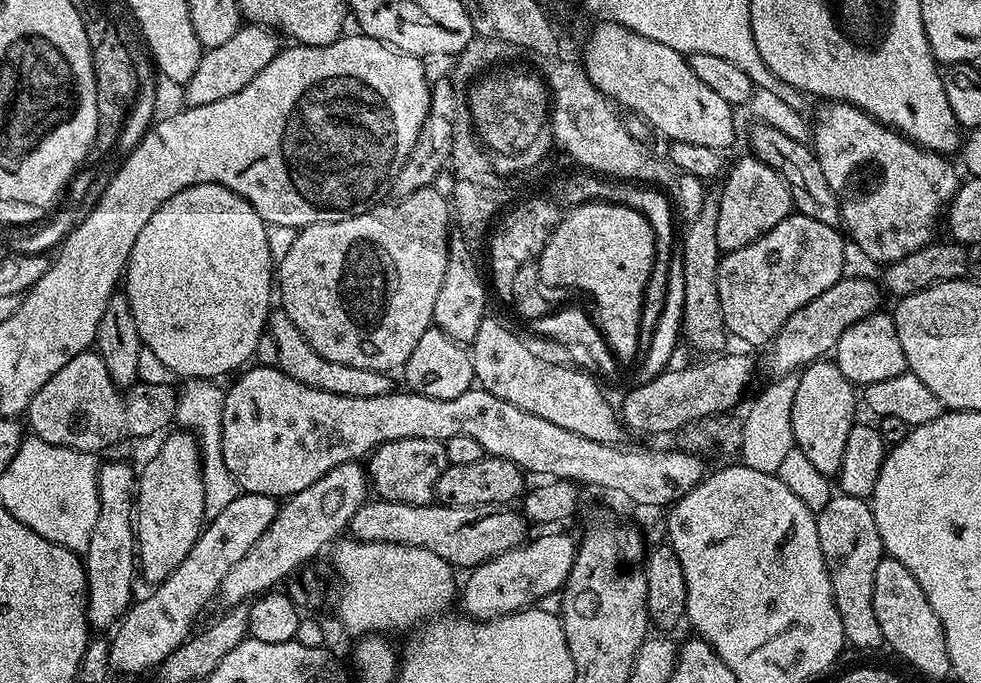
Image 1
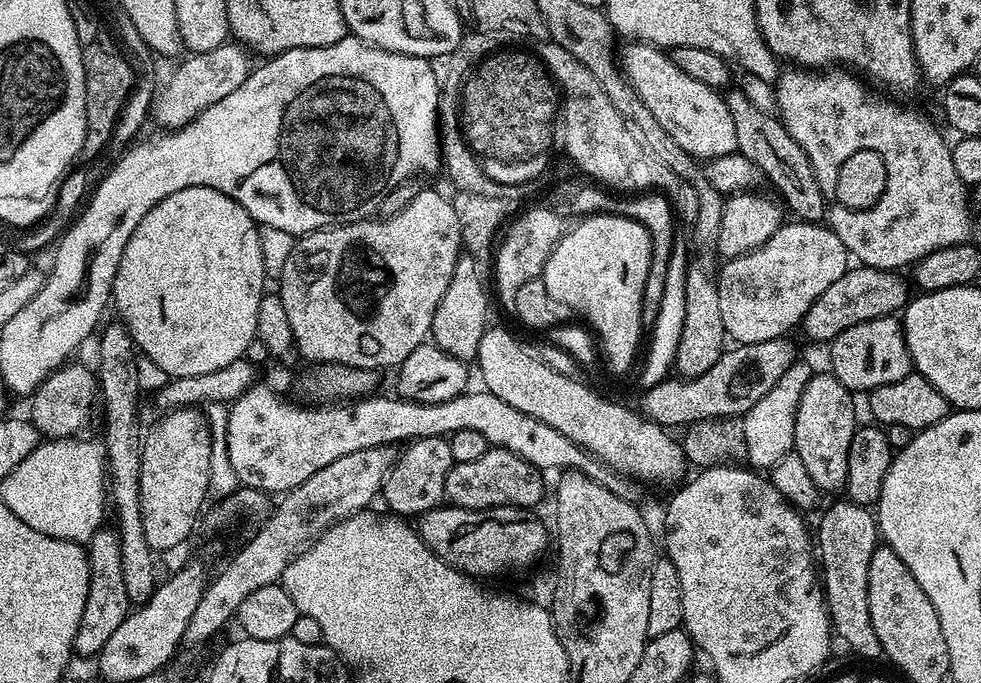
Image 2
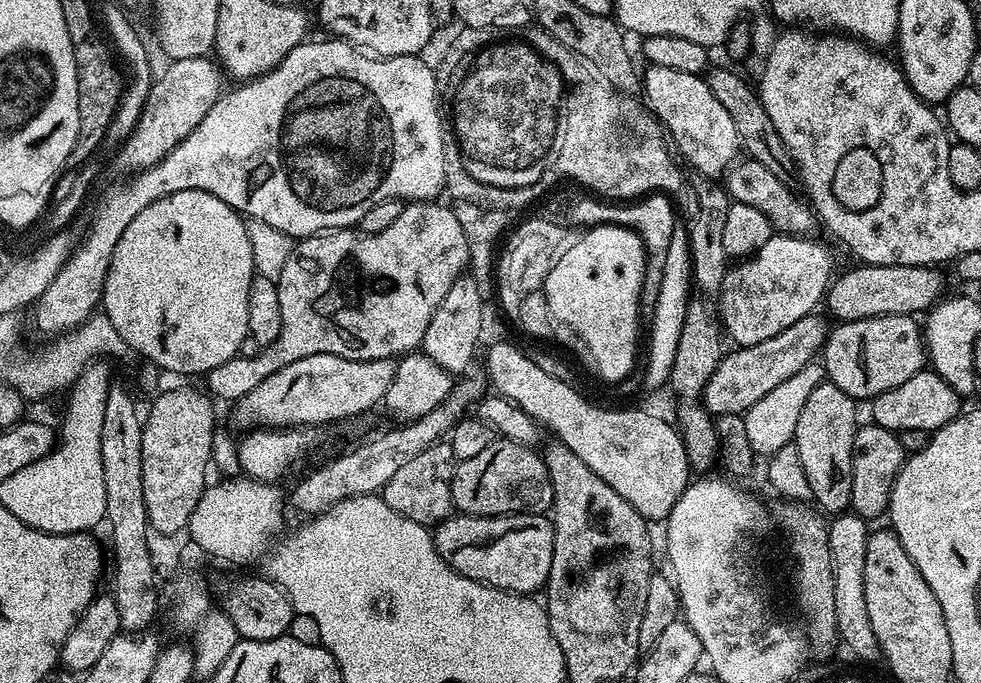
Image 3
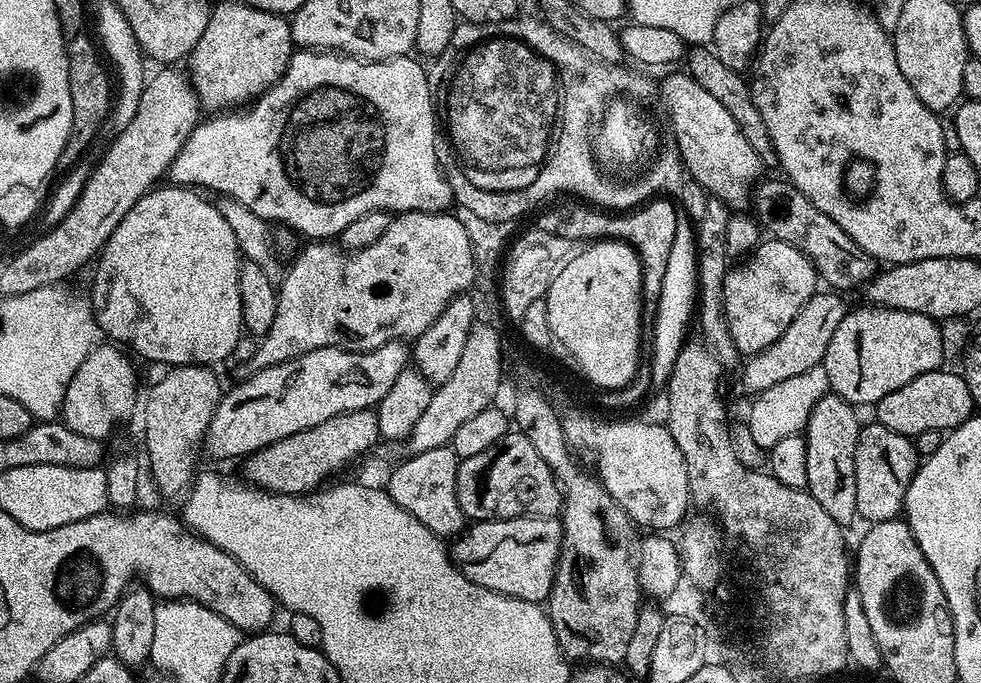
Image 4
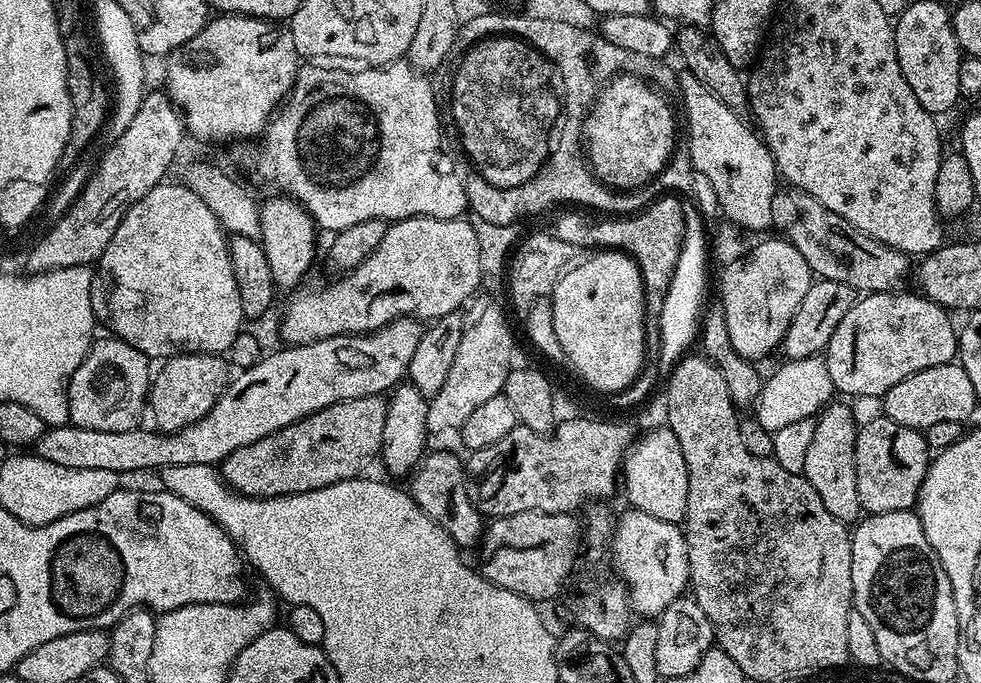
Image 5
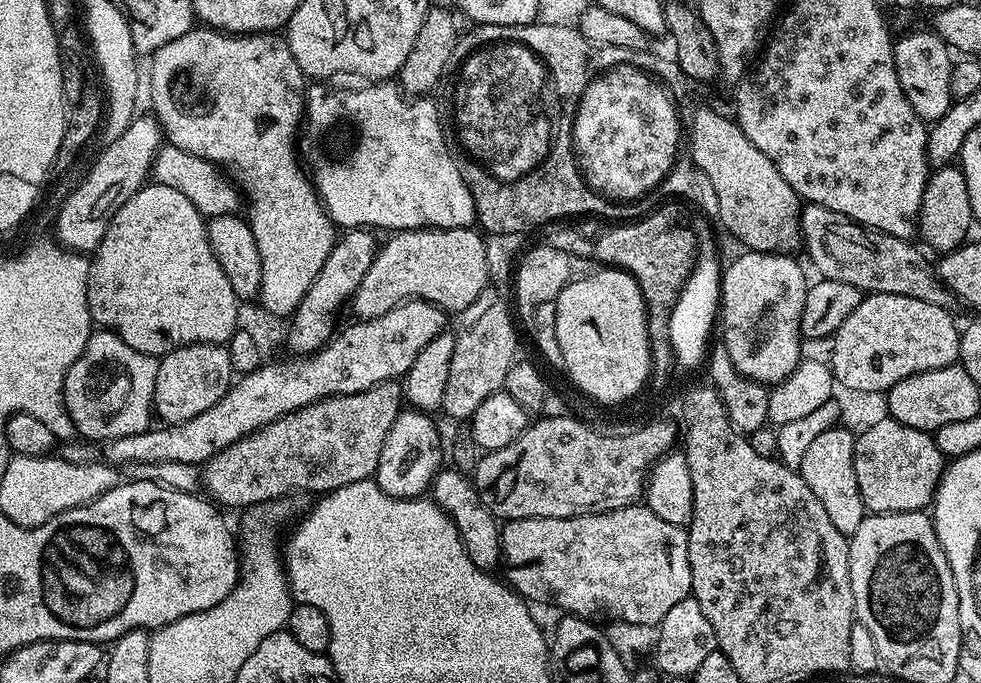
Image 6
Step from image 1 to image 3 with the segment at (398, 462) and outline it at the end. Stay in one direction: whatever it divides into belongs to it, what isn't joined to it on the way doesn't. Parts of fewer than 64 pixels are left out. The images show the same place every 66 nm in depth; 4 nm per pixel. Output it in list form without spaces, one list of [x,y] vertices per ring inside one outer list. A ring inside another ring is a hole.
[[[446,442],[424,448],[422,454],[410,458],[410,462],[405,462],[394,473],[394,478],[390,478],[390,482],[384,484],[382,495],[386,506],[390,506],[390,510],[398,510],[398,514],[425,526],[441,524],[454,512],[452,506],[453,467],[452,451]]]

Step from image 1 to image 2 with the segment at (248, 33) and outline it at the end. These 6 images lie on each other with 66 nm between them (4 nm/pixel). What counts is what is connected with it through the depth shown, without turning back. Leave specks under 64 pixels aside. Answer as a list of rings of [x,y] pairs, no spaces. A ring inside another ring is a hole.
[[[225,42],[214,50],[198,52],[187,57],[189,60],[181,59],[176,73],[168,80],[168,85],[159,89],[154,100],[154,120],[161,124],[161,129],[175,130],[185,128],[189,122],[202,110],[214,106],[214,102],[222,102],[226,94],[231,94],[246,82],[246,78],[254,67],[253,57],[249,49],[236,42]]]

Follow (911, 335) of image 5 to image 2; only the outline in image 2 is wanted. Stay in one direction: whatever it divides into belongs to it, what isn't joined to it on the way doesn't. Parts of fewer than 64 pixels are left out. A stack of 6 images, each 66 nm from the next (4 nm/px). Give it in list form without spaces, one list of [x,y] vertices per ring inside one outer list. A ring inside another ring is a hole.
[[[883,316],[870,322],[858,322],[858,326],[842,330],[842,334],[838,334],[836,339],[831,341],[830,348],[831,373],[853,394],[867,394],[878,386],[898,382],[913,371],[912,359],[904,337],[904,326],[896,316]]]

